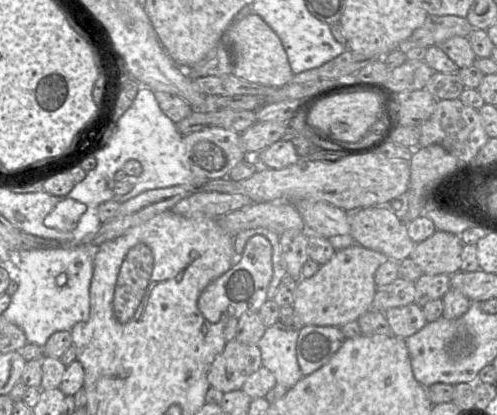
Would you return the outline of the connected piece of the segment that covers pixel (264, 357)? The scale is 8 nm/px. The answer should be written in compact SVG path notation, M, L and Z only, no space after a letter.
M277 326L266 328L257 343L261 364L275 376L276 382L287 388L302 377L296 356L298 331L285 331Z

